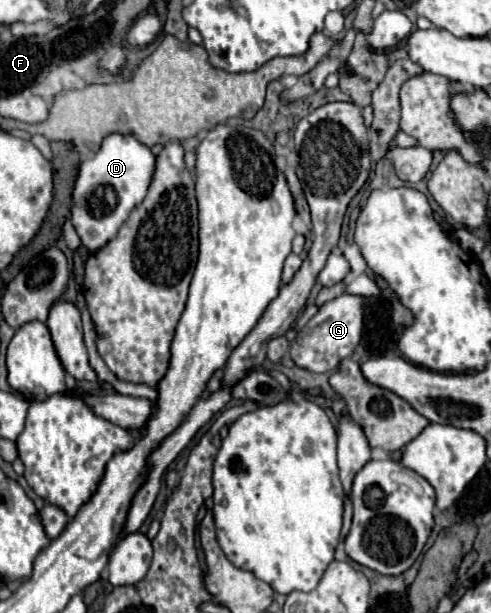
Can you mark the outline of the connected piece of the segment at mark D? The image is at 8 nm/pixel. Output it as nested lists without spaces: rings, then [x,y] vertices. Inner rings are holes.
[[[117,132],[107,134],[95,156],[81,162],[71,196],[71,222],[85,248],[97,250],[107,244],[107,240],[115,238],[119,226],[131,214],[131,208],[141,204],[143,196],[147,196],[153,170],[153,152],[131,134]]]

